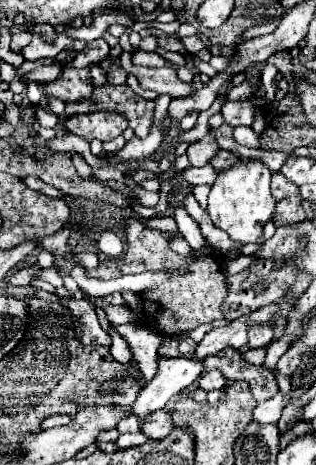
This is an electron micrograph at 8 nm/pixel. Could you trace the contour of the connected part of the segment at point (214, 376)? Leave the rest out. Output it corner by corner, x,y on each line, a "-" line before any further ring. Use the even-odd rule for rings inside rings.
208,371
198,379
198,387
204,391
214,391
214,389
222,389
228,381
222,377
222,373
218,371

